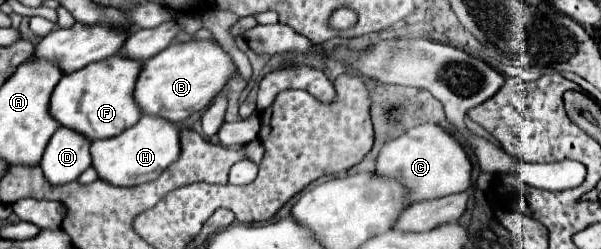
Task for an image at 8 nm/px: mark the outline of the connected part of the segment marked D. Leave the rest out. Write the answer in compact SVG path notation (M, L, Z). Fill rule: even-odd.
M61 126L49 140L39 164L47 182L53 186L75 182L91 166L89 146L85 136Z

